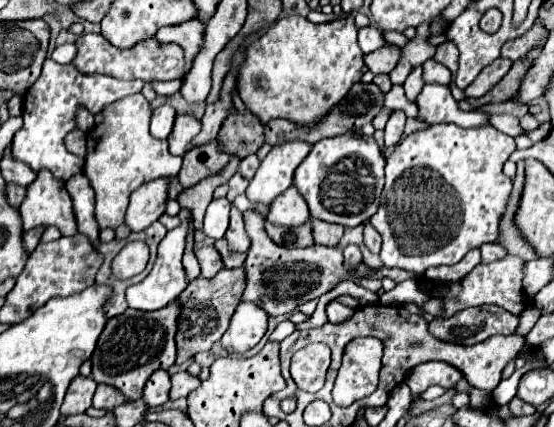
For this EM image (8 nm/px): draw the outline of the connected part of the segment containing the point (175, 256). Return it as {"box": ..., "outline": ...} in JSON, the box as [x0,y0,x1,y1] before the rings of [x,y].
{"box":[127,208,195,310],"outline":[[[181,208],[177,216],[179,216],[181,224],[177,228],[169,230],[165,234],[165,238],[161,240],[159,250],[157,250],[157,260],[155,260],[153,270],[149,272],[149,276],[143,282],[133,284],[133,286],[127,288],[127,304],[131,308],[137,308],[137,310],[159,310],[159,308],[167,306],[171,300],[175,300],[179,296],[179,292],[183,292],[183,288],[187,286],[187,276],[185,276],[183,266],[181,266],[181,256],[183,256],[187,234],[195,232],[195,222],[193,222],[193,214],[191,214],[189,208]]]}

